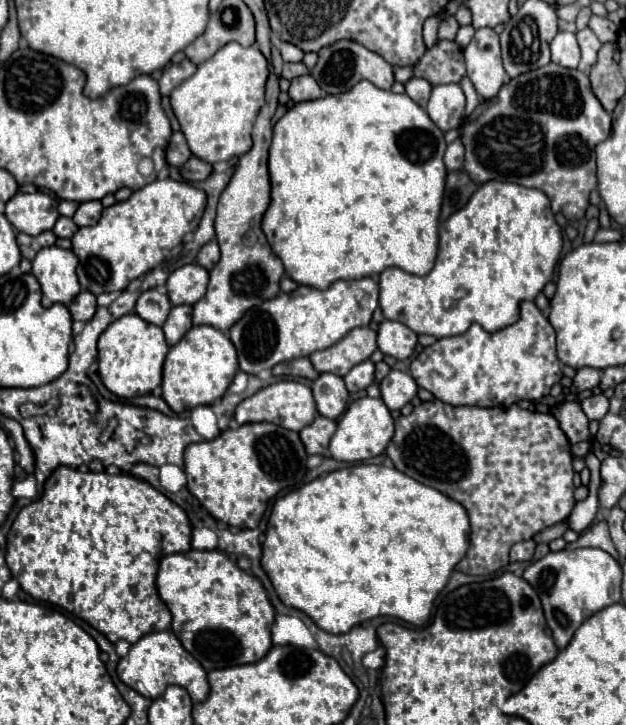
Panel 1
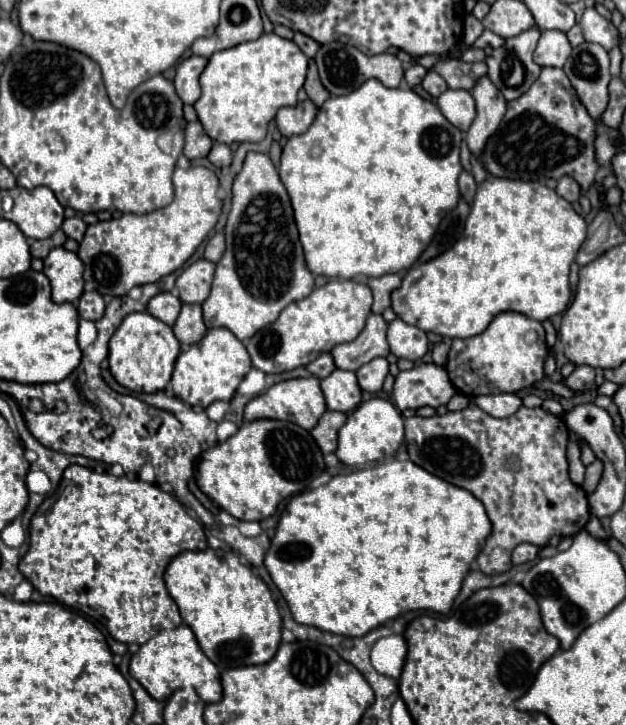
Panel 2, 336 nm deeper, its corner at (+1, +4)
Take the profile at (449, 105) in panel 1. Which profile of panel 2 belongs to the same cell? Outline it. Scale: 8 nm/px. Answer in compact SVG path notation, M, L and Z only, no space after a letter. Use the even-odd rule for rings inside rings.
M446 90L438 96L436 100L442 116L454 124L456 128L460 128L462 132L466 132L476 116L476 108L474 108L474 98L468 90Z

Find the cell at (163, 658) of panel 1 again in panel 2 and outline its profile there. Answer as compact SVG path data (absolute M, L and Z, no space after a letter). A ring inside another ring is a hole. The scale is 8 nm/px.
M186 624L174 630L160 630L154 638L142 644L130 660L130 676L136 678L156 700L166 700L176 688L184 686L192 686L206 704L216 702L222 696L218 668L204 656L194 632Z

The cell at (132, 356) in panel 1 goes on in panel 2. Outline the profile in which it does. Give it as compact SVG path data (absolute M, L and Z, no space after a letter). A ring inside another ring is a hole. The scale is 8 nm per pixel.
M148 312L128 314L110 338L110 372L118 384L132 392L158 392L170 382L174 362L180 354L180 342L176 340L172 328Z

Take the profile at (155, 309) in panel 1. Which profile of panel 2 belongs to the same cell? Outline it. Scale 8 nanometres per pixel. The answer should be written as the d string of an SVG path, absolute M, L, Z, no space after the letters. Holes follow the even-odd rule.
M160 292L148 302L148 312L168 326L172 326L176 322L180 308L182 308L182 302L172 292Z

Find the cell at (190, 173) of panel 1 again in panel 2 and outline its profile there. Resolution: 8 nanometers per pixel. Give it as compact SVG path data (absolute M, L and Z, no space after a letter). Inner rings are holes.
M214 144L210 154L208 154L208 160L218 166L218 168L226 168L230 166L232 162L232 152L230 152L230 146L228 144Z

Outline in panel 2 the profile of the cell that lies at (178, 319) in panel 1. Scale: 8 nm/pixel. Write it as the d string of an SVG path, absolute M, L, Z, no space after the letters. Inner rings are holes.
M182 304L180 316L174 324L174 336L182 346L196 344L206 332L206 326L202 322L202 308L200 304Z

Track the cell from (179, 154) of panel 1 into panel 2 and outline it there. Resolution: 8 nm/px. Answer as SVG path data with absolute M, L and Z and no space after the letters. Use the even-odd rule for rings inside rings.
M188 122L186 124L186 144L184 144L184 156L188 160L192 158L204 158L210 148L212 148L212 140L206 136L204 128L200 122Z

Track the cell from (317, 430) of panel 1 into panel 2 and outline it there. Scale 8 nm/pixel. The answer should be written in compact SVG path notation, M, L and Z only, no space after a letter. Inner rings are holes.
M326 410L322 414L322 418L318 420L318 424L310 430L310 434L314 436L316 444L320 446L322 454L330 454L336 450L336 442L338 442L338 430L344 424L346 414L344 412L332 412Z

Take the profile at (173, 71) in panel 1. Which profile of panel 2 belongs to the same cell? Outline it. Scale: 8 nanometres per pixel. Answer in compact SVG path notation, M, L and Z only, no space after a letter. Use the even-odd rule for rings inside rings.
M190 56L182 60L176 68L176 78L174 78L174 88L176 94L184 104L194 104L200 98L200 84L198 76L206 66L206 58L202 56Z

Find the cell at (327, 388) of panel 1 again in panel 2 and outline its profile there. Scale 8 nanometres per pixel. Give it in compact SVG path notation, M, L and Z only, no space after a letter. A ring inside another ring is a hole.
M334 370L328 378L320 382L326 406L328 410L338 410L338 412L352 412L360 400L362 400L362 390L356 382L356 374L348 370Z

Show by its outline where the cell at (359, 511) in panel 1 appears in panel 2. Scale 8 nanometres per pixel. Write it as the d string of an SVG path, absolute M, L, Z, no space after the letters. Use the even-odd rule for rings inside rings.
M403 444L398 456L350 474L332 476L328 484L292 496L278 520L264 566L298 624L342 636L364 636L364 632L404 612L432 610L446 614L490 528L492 524L478 498L412 464Z

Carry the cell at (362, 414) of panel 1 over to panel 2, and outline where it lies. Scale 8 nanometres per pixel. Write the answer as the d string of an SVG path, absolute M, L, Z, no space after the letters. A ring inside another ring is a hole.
M370 398L362 402L346 420L338 432L338 450L336 456L348 466L364 466L368 462L378 462L396 454L398 446L404 440L404 420L398 408L384 398Z

